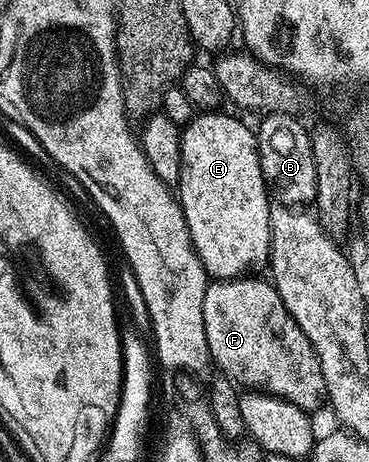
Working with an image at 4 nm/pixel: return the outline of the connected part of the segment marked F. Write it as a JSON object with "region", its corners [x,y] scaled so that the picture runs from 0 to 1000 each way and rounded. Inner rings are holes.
{"region":[[[683,600],[564,610],[550,684],[575,788],[659,842],[748,855],[835,894],[854,894],[881,864],[875,810],[859,764],[794,695],[743,613]]]}

